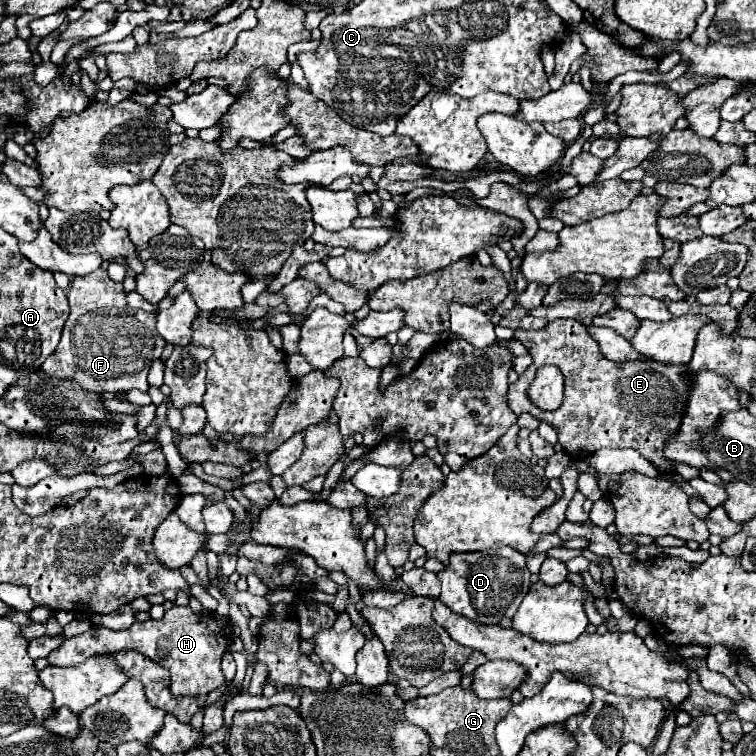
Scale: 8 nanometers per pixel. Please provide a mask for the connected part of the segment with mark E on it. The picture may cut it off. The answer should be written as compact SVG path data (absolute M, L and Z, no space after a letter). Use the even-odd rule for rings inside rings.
M574 319L550 321L537 331L517 329L512 338L520 341L534 359L508 389L508 405L514 413L520 415L526 411L550 423L558 431L558 443L570 453L570 457L588 457L602 447L630 447L640 451L658 471L674 471L672 463L662 455L662 447L668 435L676 433L680 427L686 407L690 375L686 365L666 365L656 361L612 363L600 353L596 341L592 341L588 327ZM542 365L556 365L564 375L564 401L560 409L538 409L528 397L528 389Z

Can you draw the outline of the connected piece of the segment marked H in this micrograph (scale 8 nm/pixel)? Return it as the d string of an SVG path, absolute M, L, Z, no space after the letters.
M174 605L164 613L162 619L148 619L144 623L134 623L124 631L112 631L104 627L90 627L86 633L76 635L72 639L64 639L60 649L54 649L46 659L50 665L70 667L86 661L98 653L116 653L134 649L164 669L170 671L170 693L174 697L198 697L208 695L212 689L226 683L224 673L220 669L222 655L228 651L234 639L232 627L226 617L218 613L192 613L192 609Z

